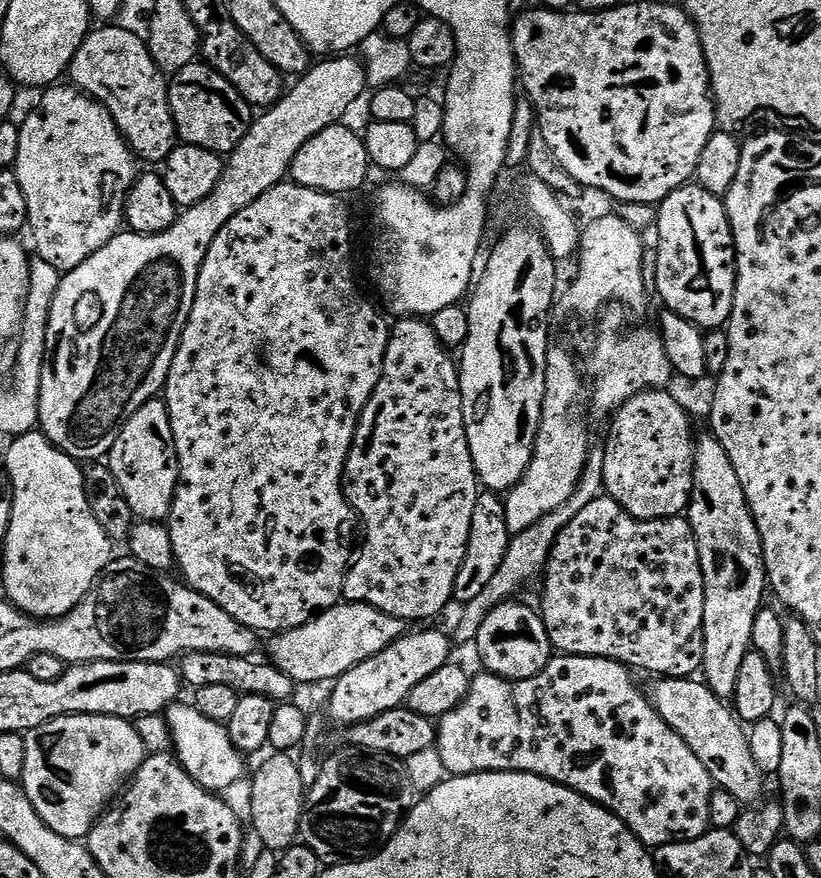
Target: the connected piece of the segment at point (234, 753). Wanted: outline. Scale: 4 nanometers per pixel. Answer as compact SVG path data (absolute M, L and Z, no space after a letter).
M177 702L166 712L175 755L200 787L213 794L224 794L227 788L234 787L243 778L245 757L230 738L225 725L206 718L191 703L184 703Z

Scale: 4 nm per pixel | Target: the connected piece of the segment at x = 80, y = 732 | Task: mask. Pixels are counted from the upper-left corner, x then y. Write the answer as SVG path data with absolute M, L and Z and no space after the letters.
M63 716L27 733L24 741L26 770L22 787L26 798L30 798L38 818L42 818L54 834L62 834L62 838L77 842L83 841L92 832L97 820L113 803L112 795L116 791L119 793L131 781L146 759L144 743L135 727L117 716Z

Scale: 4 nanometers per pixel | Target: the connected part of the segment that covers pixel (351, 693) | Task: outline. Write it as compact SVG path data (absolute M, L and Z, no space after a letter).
M411 632L395 640L389 648L382 650L382 654L374 654L374 658L366 658L366 662L346 670L346 674L342 674L334 681L331 685L332 697L328 700L328 712L338 723L344 724L343 726L365 724L372 718L378 718L378 714L386 714L386 710L401 707L407 701L414 686L418 686L424 678L430 677L449 663L451 656L448 655L454 650L454 644L448 632Z

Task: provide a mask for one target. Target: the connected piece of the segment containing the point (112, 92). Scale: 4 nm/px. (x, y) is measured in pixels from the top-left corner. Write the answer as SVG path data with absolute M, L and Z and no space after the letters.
M96 27L89 31L72 60L71 83L107 108L127 140L128 147L141 161L167 160L168 155L178 146L176 123L167 99L151 100L151 96L159 92L161 95L165 91L165 73L156 67L148 53L148 45L141 37L139 40L134 33L124 28Z

